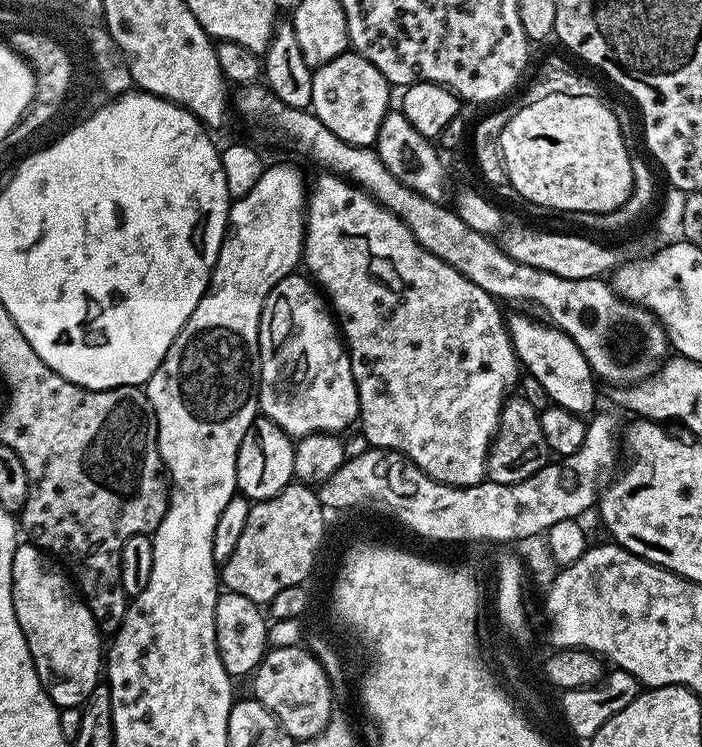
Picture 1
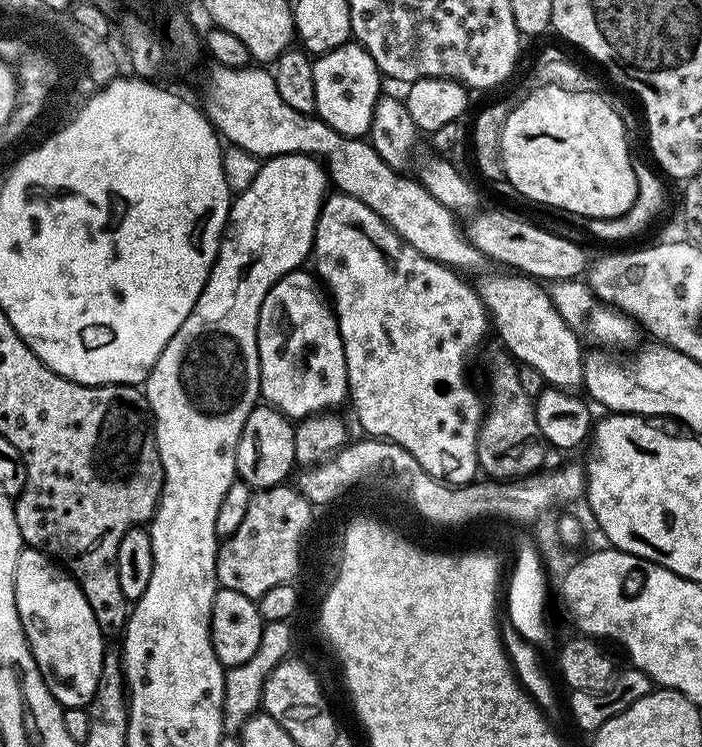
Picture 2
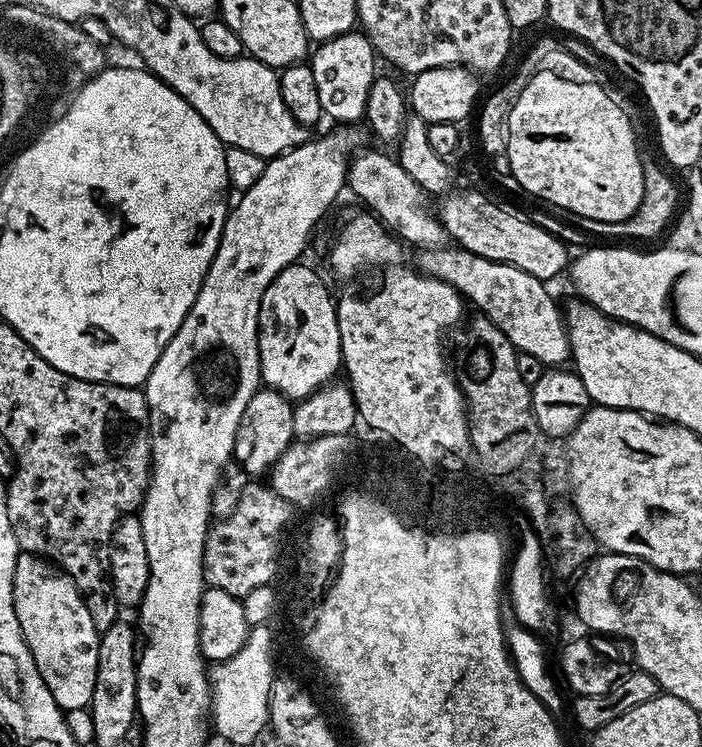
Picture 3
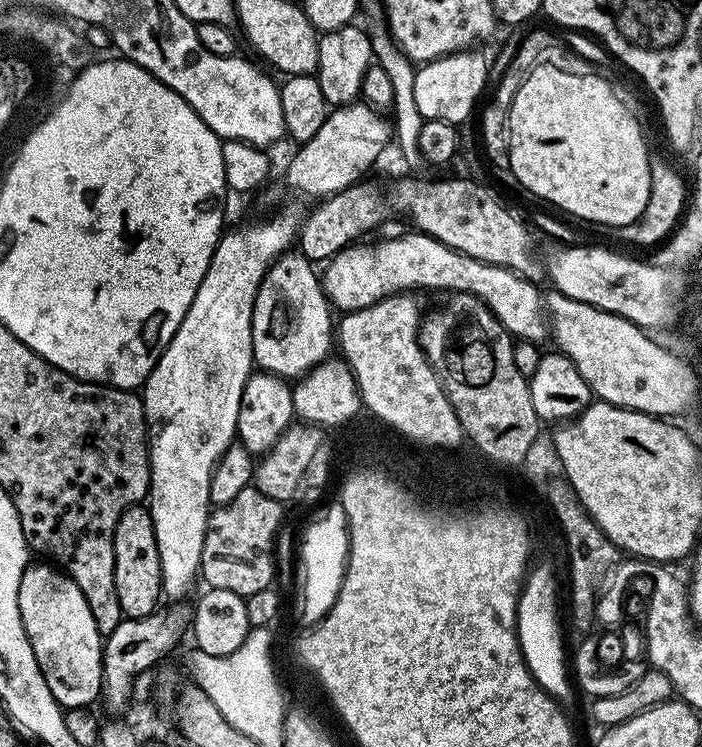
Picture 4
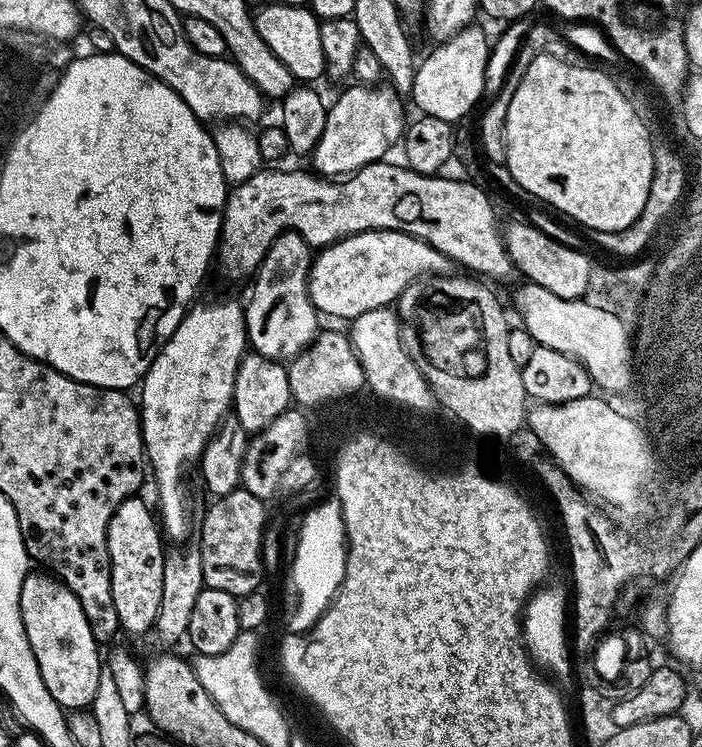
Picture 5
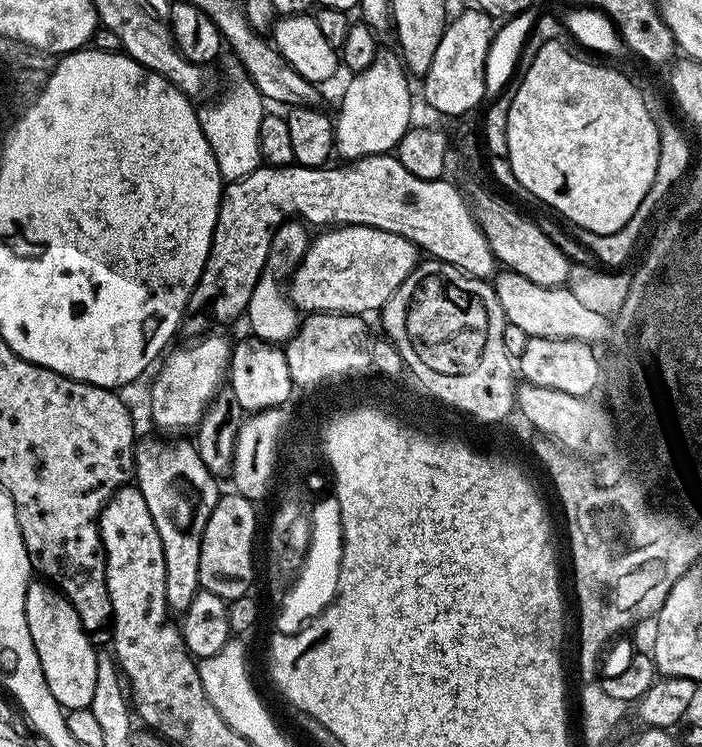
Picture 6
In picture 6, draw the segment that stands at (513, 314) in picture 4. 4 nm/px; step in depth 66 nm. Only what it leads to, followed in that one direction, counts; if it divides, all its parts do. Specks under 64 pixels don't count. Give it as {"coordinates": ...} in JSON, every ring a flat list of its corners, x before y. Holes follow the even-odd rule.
{"coordinates":[[345,224,342,228,320,230,308,241,308,249,300,265,292,272,287,285,288,297,301,313,313,312,351,312,369,314,383,309,384,304,406,282,406,278,416,269,418,249,415,244,398,234,378,230,370,226]]}

